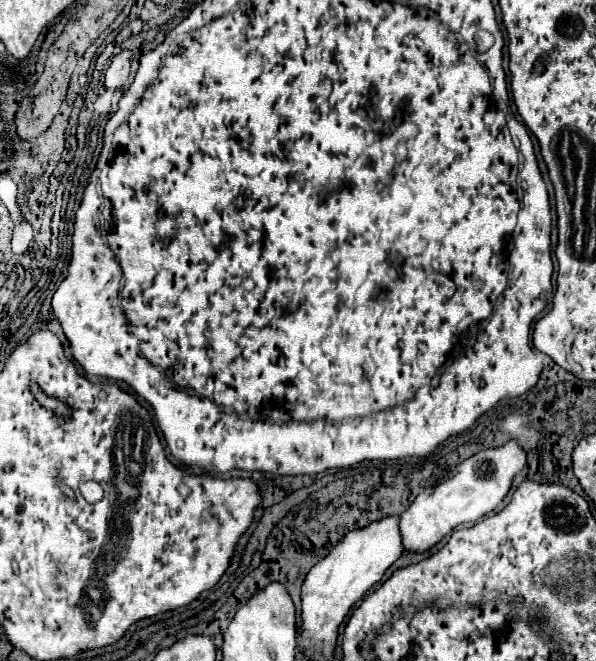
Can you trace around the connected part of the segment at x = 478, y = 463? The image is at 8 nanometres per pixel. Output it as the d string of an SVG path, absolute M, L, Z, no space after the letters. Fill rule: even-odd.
M506 442L500 448L482 450L468 460L460 462L446 480L426 488L416 496L416 500L400 514L400 536L404 552L426 552L436 546L450 530L460 524L476 522L484 514L490 514L508 494L512 478L526 466L526 452L514 442Z

